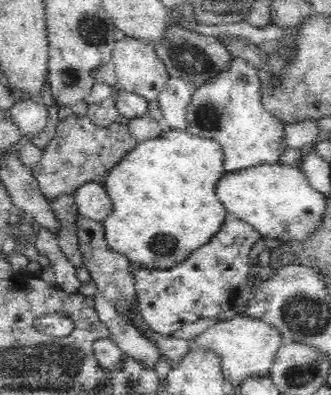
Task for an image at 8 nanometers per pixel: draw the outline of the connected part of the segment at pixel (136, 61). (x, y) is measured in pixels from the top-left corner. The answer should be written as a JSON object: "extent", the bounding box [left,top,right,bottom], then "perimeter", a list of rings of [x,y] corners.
{"extent":[112,35,172,101],"perimeter":[[[126,35],[124,39],[118,40],[117,44],[115,44],[112,64],[119,78],[119,90],[139,94],[149,101],[159,100],[159,96],[167,88],[167,84],[172,78],[167,63],[159,57],[155,45],[129,35]]]}

